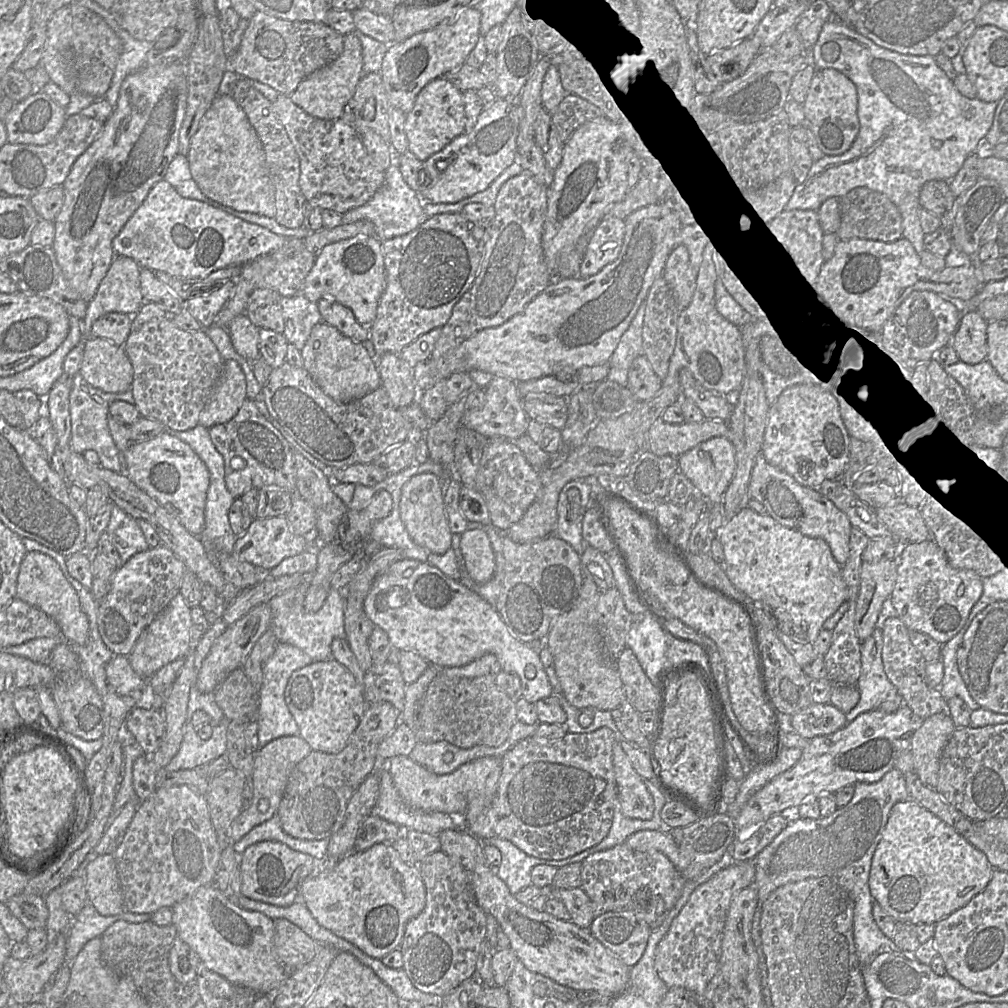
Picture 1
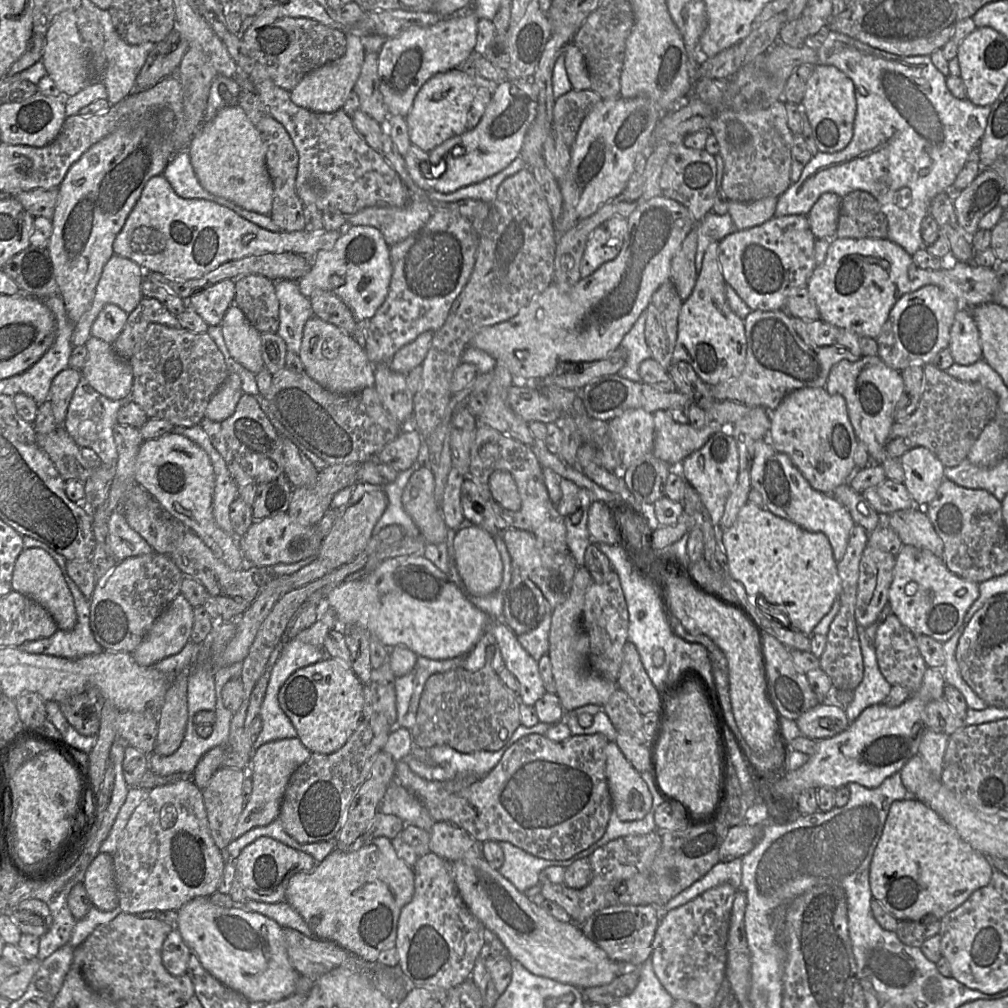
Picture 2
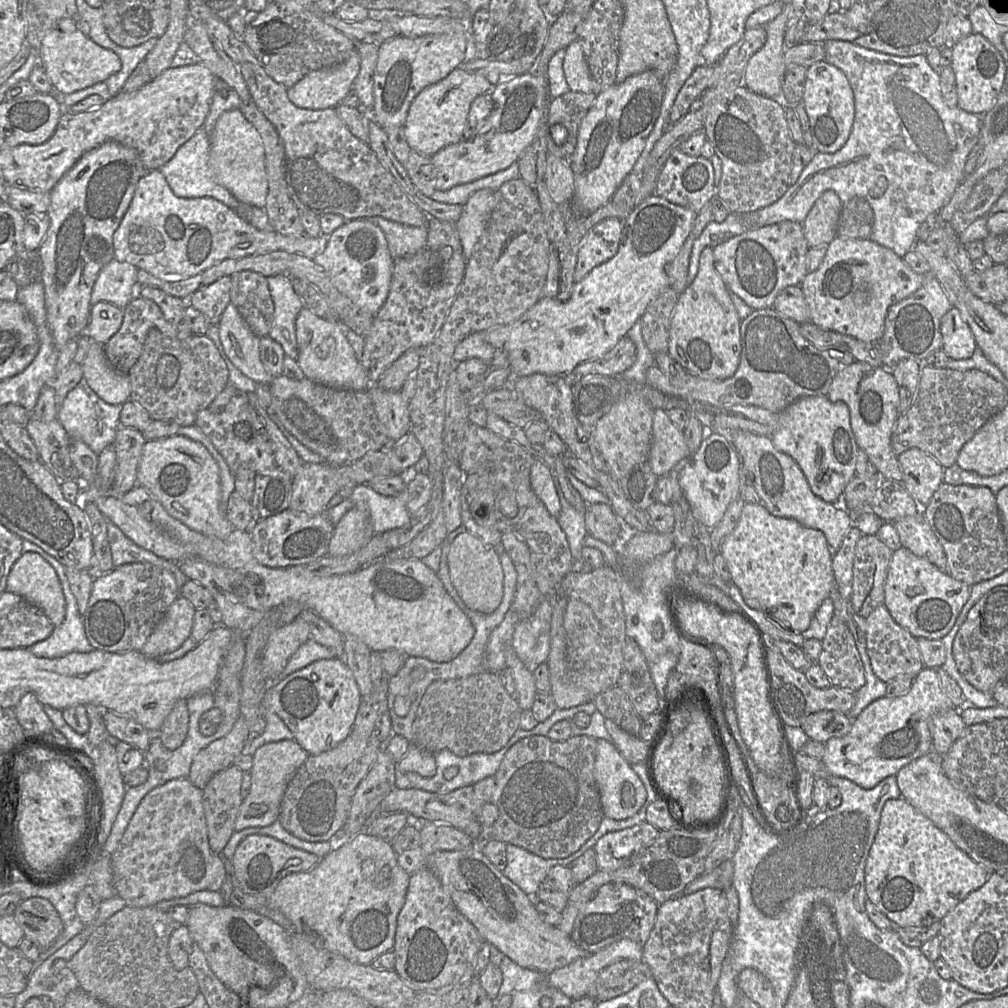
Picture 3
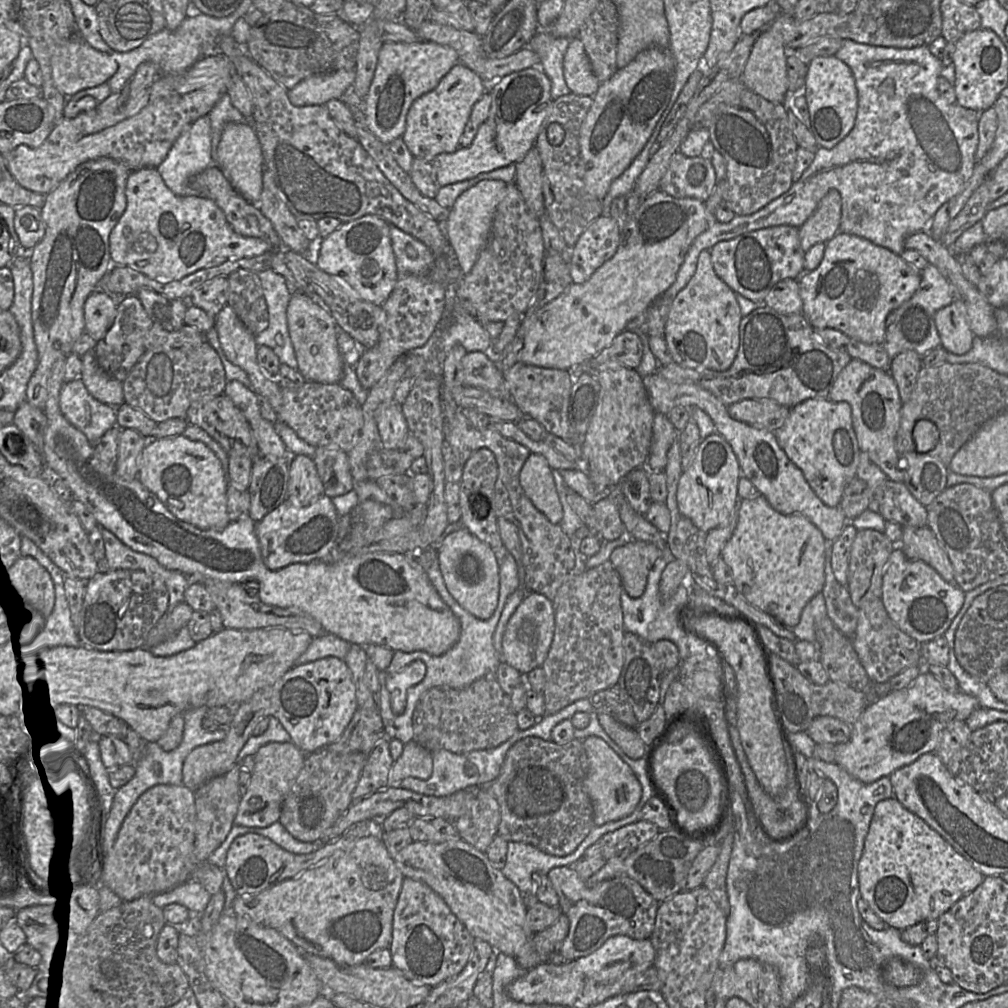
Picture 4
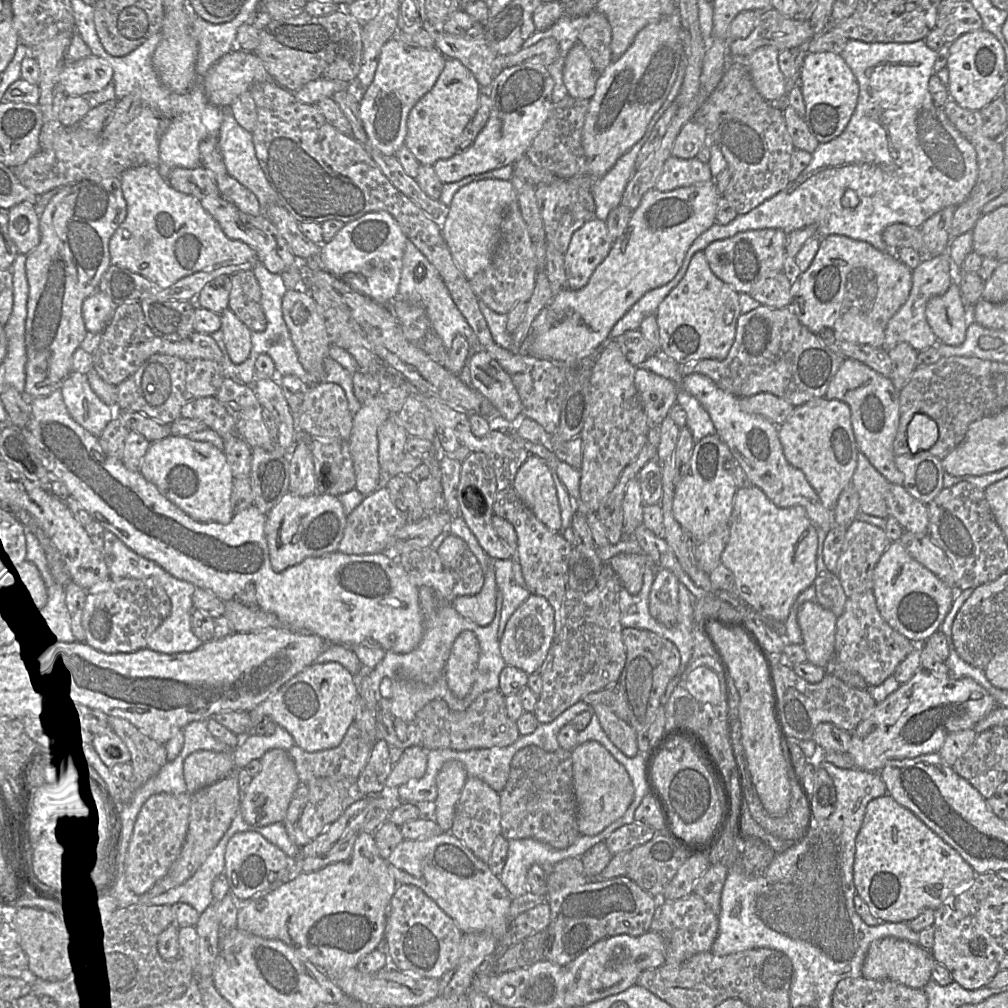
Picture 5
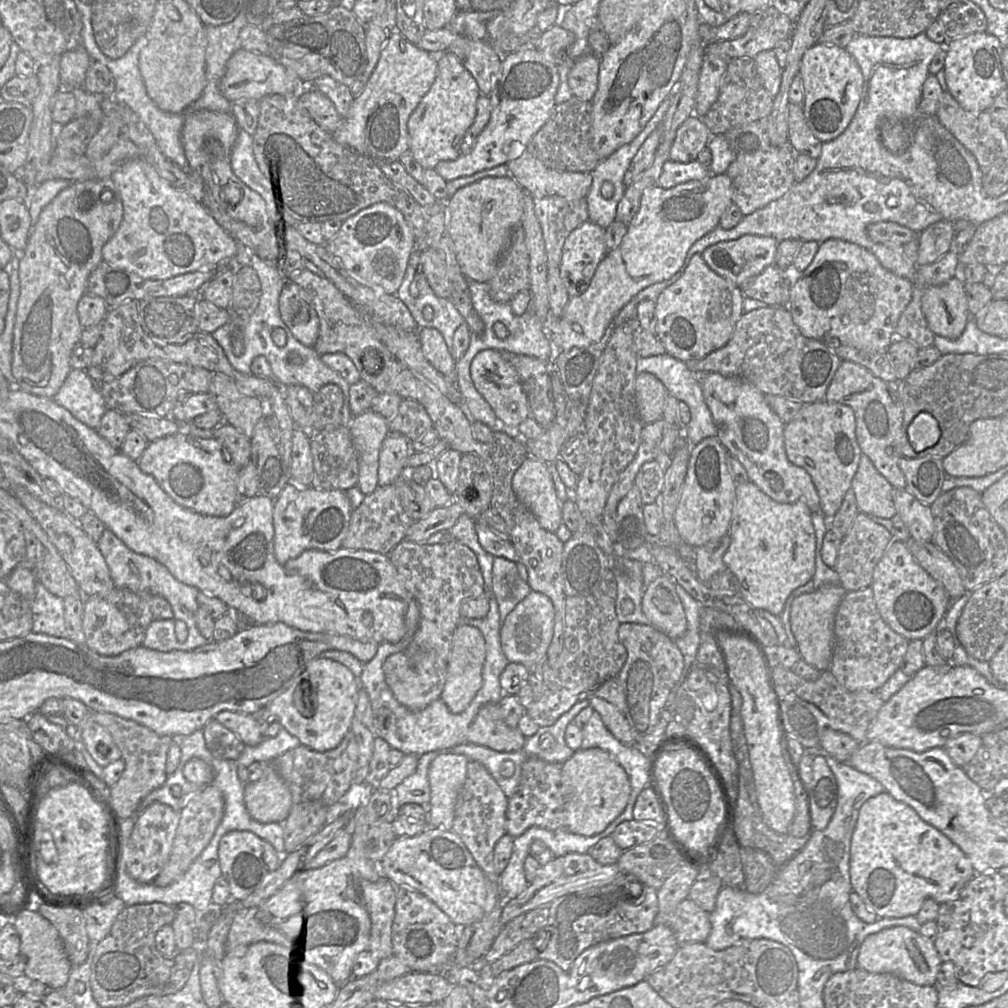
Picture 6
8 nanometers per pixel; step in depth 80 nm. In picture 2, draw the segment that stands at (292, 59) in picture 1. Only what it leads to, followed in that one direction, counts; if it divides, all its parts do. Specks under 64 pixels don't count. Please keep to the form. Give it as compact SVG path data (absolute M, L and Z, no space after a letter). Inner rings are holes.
M277 7L261 8L242 41L280 88L290 92L309 72L341 58L347 46L346 33L305 17L289 17Z

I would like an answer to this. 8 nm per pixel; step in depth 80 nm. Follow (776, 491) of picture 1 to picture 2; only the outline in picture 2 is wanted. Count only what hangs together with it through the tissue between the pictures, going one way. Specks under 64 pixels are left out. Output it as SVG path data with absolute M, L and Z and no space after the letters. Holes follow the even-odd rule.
M768 439L758 440L754 445L750 484L752 489L759 492L768 511L806 531L825 534L835 560L839 562L843 558L850 532L855 525L850 513L832 494L824 494L813 489L791 459L786 454L778 452Z

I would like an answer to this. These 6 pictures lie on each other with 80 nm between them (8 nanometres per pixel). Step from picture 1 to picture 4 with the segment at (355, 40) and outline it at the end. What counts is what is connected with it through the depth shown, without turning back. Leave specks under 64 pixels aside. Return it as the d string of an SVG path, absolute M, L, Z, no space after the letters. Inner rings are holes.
M356 69L312 75L290 89L288 97L295 106L325 105L331 99L341 99L355 77Z

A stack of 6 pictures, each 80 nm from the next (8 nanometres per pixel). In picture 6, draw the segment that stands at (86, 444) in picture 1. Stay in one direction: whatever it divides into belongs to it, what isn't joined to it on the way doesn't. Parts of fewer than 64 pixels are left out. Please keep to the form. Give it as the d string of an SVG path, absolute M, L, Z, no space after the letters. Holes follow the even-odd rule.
M72 368L53 399L73 417L94 430L97 430L102 416L108 409L97 384L81 369Z

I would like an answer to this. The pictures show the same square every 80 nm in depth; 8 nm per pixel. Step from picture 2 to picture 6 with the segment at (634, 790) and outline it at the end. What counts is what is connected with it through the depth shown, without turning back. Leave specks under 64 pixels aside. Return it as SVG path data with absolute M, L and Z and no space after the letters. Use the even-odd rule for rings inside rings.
M600 748L574 751L562 764L561 783L565 804L563 829L583 836L594 836L604 831L624 811L631 792L625 770Z

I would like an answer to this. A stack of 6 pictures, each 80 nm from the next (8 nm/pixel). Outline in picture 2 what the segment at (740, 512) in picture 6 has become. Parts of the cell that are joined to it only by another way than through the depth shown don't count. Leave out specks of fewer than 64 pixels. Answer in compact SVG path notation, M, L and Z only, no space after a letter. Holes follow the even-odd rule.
M746 503L738 513L733 525L719 531L719 543L727 556L729 575L741 583L751 605L783 627L790 627L811 637L814 627L830 611L841 591L837 561L825 534L809 532L795 523L778 517L752 503Z

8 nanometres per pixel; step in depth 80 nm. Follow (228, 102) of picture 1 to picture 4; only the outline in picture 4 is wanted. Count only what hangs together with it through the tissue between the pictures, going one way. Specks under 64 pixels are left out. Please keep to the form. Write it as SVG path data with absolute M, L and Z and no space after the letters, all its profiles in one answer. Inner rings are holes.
M228 123L217 146L216 164L232 186L250 203L258 204L263 189L264 159L251 123Z

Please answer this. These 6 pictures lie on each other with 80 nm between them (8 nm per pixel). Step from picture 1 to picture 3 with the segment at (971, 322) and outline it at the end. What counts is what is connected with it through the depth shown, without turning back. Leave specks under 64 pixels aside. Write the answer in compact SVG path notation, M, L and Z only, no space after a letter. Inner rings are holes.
M952 307L940 321L942 349L950 359L963 360L972 357L977 347L973 333L962 319L960 311Z

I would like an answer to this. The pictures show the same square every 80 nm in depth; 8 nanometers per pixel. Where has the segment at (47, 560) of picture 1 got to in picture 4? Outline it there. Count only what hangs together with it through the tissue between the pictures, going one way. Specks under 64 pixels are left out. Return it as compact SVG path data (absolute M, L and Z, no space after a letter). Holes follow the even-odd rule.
M21 556L13 565L4 588L26 602L39 616L47 618L55 605L55 589L49 572L33 557Z

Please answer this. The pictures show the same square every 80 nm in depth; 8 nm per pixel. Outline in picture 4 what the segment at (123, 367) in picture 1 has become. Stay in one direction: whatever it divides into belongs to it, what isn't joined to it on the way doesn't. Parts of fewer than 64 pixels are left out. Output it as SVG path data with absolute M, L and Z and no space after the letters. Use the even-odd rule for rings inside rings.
M88 351L82 357L81 380L89 393L98 401L111 407L120 407L124 403L123 383L108 376L98 365L94 351Z

